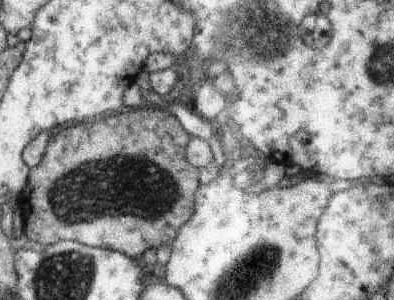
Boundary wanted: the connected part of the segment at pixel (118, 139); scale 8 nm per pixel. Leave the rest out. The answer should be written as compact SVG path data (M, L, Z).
M157 108L117 112L117 116L53 128L49 131L43 159L29 168L27 184L17 197L24 219L23 234L38 244L53 244L67 238L89 246L111 248L137 258L137 262L148 249L159 249L163 244L171 246L177 230L195 212L199 174L183 156L187 142L189 135L183 132L179 120L168 110Z

